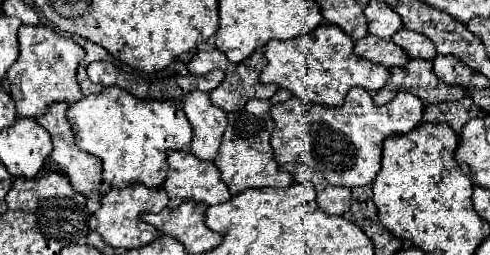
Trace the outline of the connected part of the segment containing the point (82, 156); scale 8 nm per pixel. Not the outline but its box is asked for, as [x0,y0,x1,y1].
[36,103,102,199]

